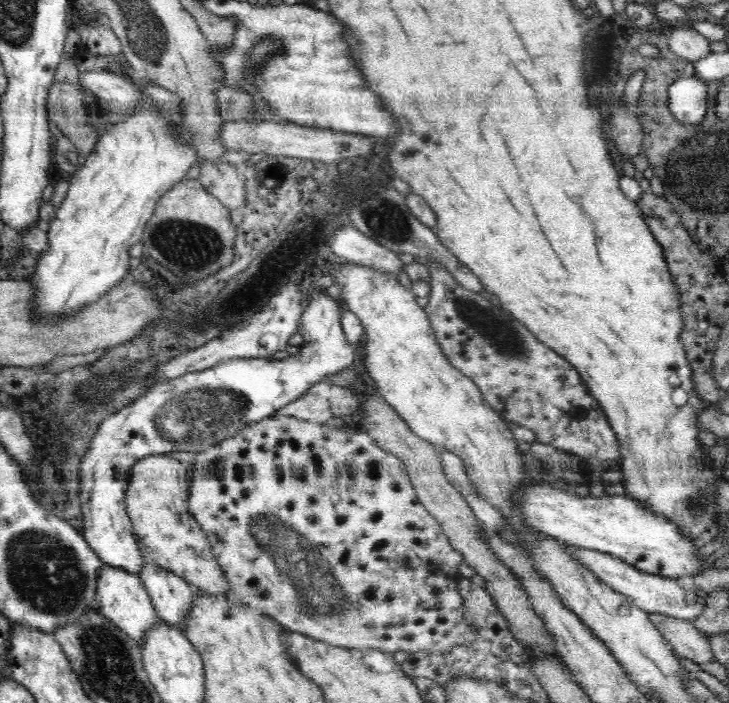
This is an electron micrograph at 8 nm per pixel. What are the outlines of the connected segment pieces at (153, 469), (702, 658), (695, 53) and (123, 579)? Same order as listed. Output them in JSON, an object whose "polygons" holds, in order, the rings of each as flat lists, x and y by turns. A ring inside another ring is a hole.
{"polygons":[[[184,452,150,455,137,460,130,470,126,490,126,508,132,532,147,564,159,566,181,576,202,593,230,592,230,583,223,578,222,567,214,558,207,534,189,511,189,488,193,476,184,460]],[[649,613,649,619,673,646,674,652,693,667,712,662,709,639,702,632,695,630,691,622,654,613]],[[675,25,668,36,668,42,669,49,674,54,692,62,703,59,712,52,708,38,688,26]],[[102,562,95,582,95,594,100,613,109,617,118,628,133,637,141,647,143,634,146,633,147,628,160,619,142,579,139,575,130,573,128,569]]]}

